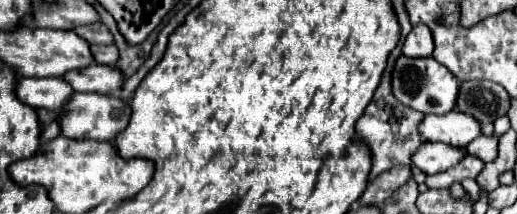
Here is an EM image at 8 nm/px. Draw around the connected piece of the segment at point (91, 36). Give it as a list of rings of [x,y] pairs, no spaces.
[[[103,23],[97,25],[87,25],[81,29],[75,29],[83,39],[87,39],[89,43],[113,43],[113,35],[109,33],[109,29]]]

